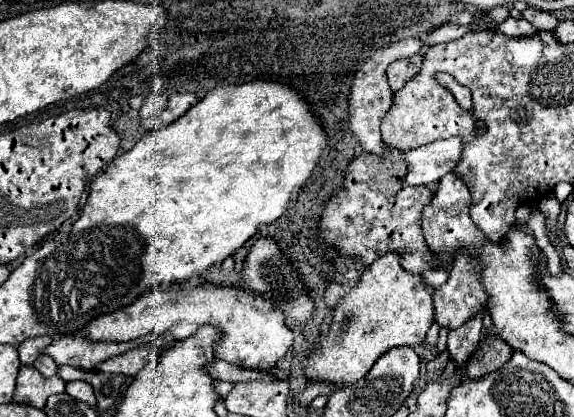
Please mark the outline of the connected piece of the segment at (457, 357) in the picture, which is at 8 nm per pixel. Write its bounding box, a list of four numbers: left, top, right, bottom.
[447,305,487,363]

